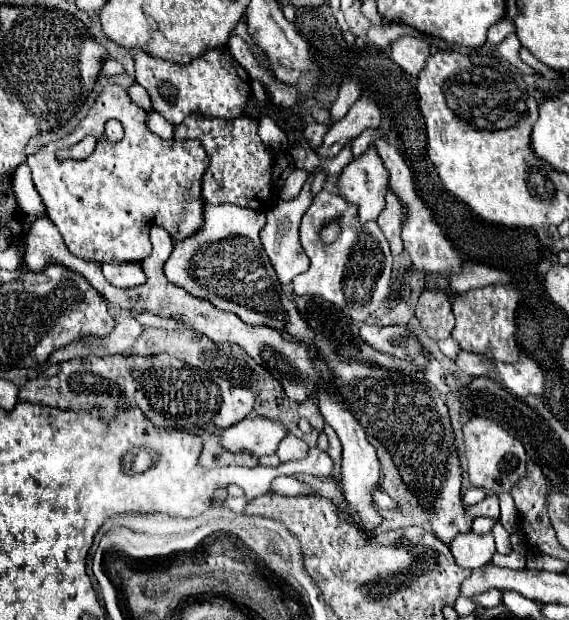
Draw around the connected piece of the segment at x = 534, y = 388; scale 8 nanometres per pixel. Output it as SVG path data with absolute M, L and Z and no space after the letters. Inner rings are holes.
M521 356L517 364L495 364L503 386L517 398L525 398L527 394L543 394L543 370L529 356Z

